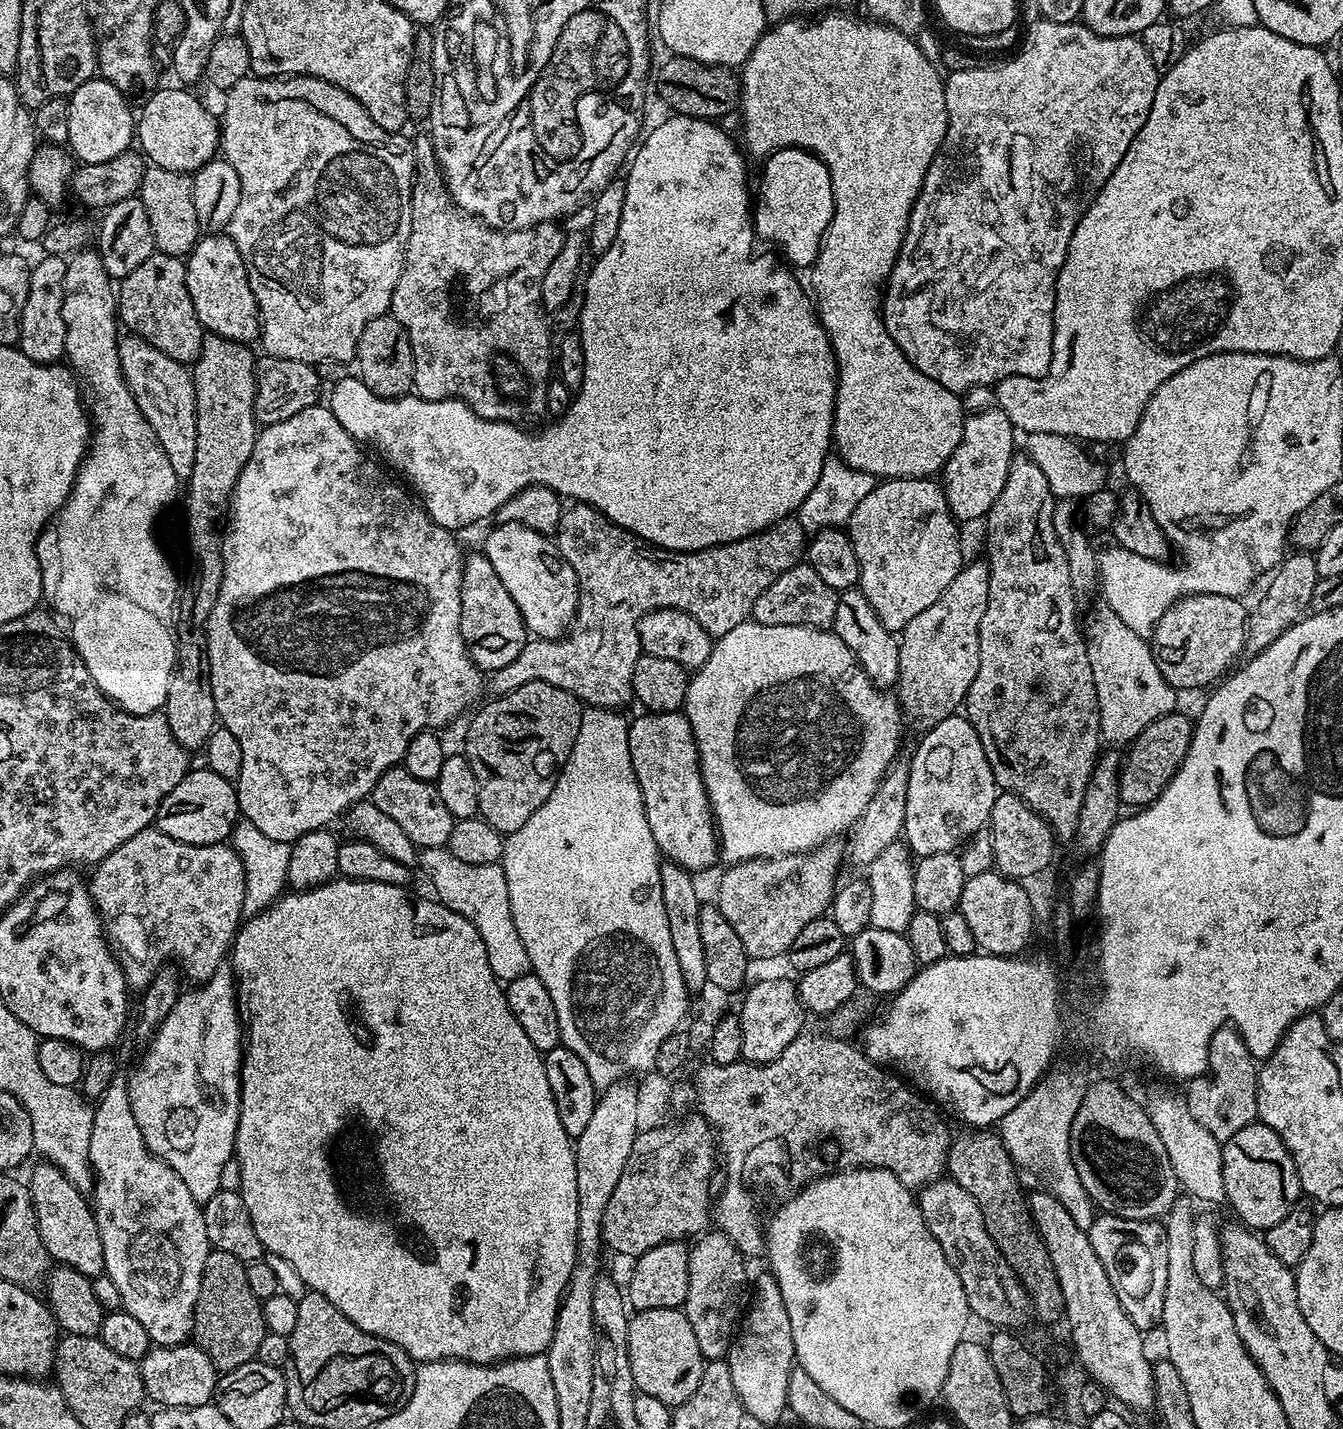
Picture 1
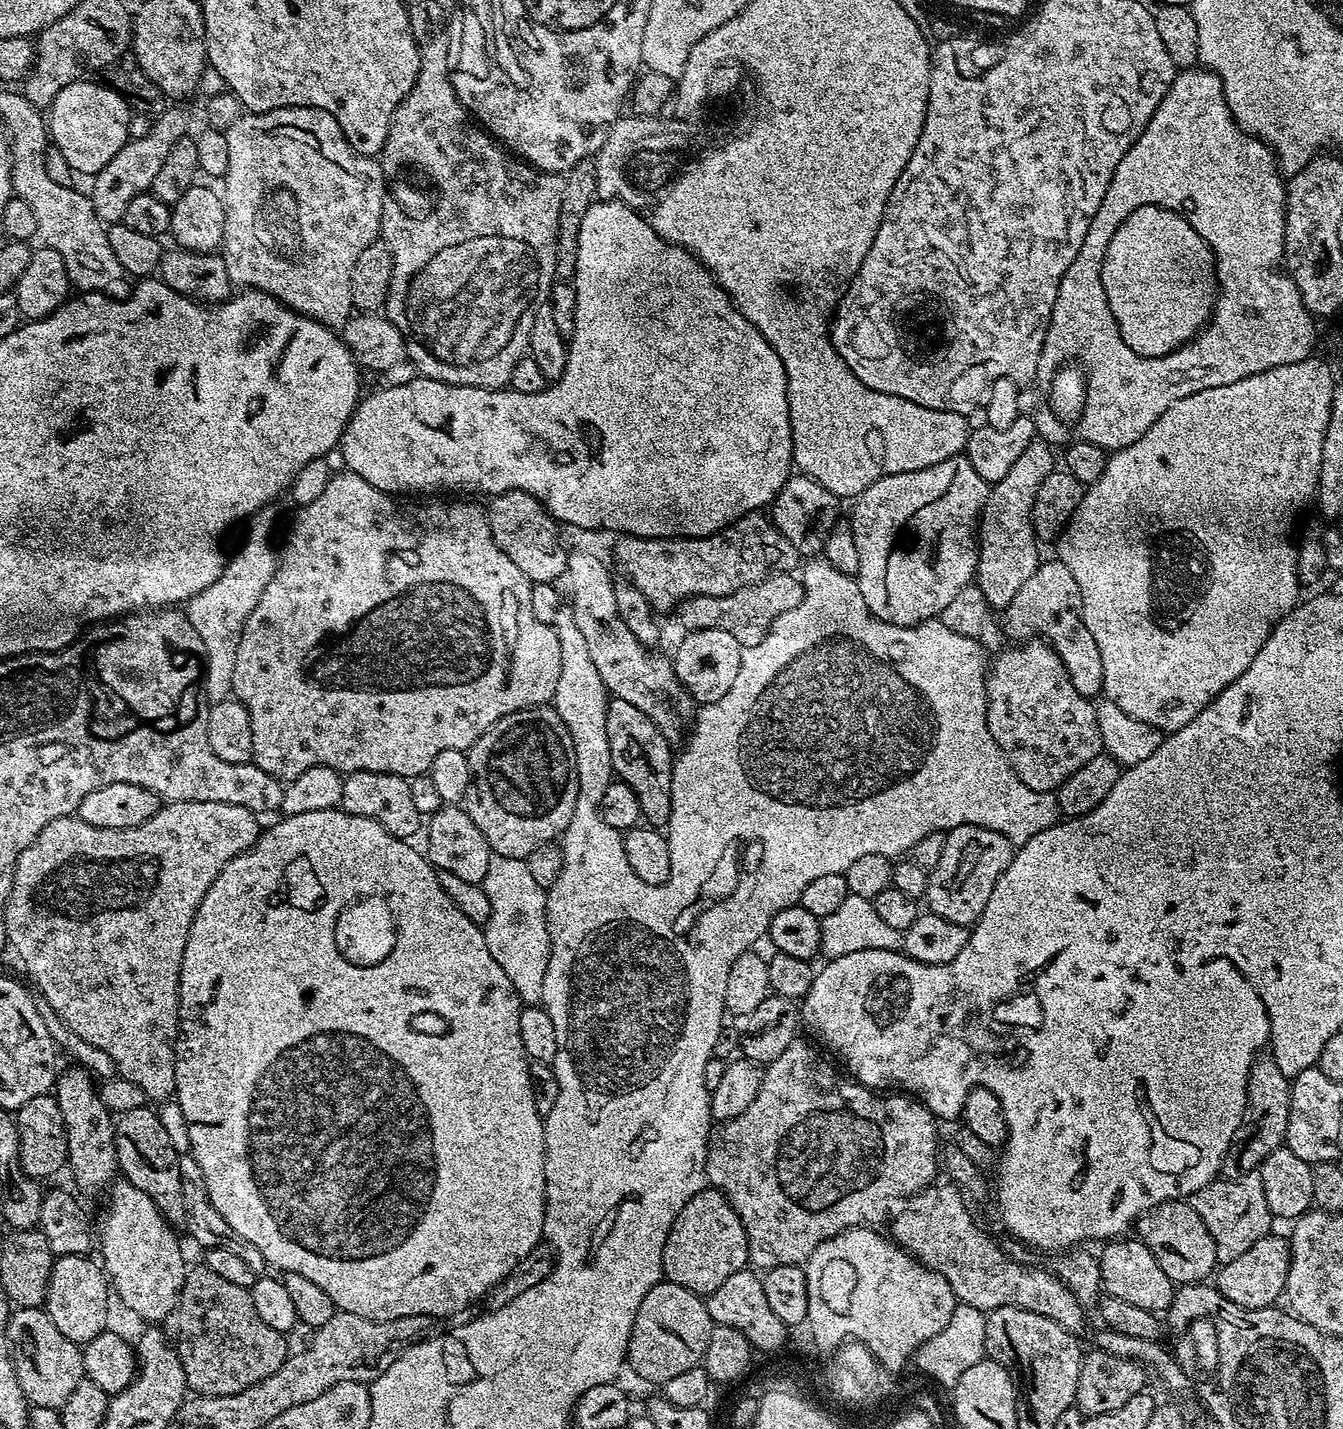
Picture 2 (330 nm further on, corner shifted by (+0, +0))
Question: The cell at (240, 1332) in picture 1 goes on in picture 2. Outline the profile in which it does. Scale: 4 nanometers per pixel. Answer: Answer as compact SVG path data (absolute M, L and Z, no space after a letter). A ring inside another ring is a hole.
M203 1262L197 1264L197 1268L187 1269L178 1301L178 1351L186 1385L201 1396L238 1394L254 1382L270 1378L288 1360L286 1338L283 1332L262 1322L249 1289L226 1282Z

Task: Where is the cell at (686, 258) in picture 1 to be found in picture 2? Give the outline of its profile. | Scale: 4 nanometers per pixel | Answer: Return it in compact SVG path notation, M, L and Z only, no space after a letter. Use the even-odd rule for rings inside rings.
M600 200L590 206L589 210L586 211L585 218L582 219L582 228L578 233L577 270L574 277L576 286L574 334L567 341L568 361L566 362L566 370L560 375L559 380L549 383L548 387L538 394L512 392L510 396L512 400L504 400L505 393L494 388L444 384L441 380L429 380L427 378L408 380L405 384L394 385L393 388L380 388L377 392L370 393L369 396L367 393L357 404L355 410L352 411L352 417L348 419L346 430L343 436L340 437L338 452L344 455L343 467L349 472L366 478L366 482L370 482L370 486L389 494L397 494L396 492L440 492L445 488L446 491L452 492L448 494L472 494L468 492L484 491L488 492L489 497L494 497L501 496L504 492L522 490L526 494L538 498L538 502L542 502L544 509L561 525L573 524L576 528L605 528L608 532L616 532L615 534L626 536L709 536L715 532L720 532L723 528L729 528L738 518L749 516L751 512L760 512L767 509L775 500L778 490L782 490L782 486L794 472L792 431L790 430L790 402L788 401L786 370L782 366L782 358L778 358L778 354L774 354L774 346L770 346L770 342L766 342L766 338L762 338L759 330L736 309L735 304L728 297L728 291L716 282L711 270L697 256L693 256L691 252L670 243L668 240L663 240L653 230L651 223L645 217L643 220L640 216L643 215L637 209L629 208L627 204L621 204L618 200Z

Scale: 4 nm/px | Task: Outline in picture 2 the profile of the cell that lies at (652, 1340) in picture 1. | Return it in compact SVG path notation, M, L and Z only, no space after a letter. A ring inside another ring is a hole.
M661 1279L642 1298L642 1306L638 1306L628 1343L627 1367L632 1367L642 1379L662 1386L703 1361L713 1327L705 1297Z

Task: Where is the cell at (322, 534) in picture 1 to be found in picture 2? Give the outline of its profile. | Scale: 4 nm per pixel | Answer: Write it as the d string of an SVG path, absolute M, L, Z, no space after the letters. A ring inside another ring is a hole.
M340 470L337 476L330 477L324 484L324 492L318 493L297 514L296 521L292 524L292 533L289 534L288 541L282 544L282 551L279 553L276 562L274 576L270 578L270 582L266 582L266 590L262 590L262 598L258 598L258 606L254 606L254 610L250 610L250 618L246 618L238 642L238 654L234 662L232 692L235 699L240 700L242 706L246 706L246 710L250 714L250 730L254 734L253 761L262 770L266 770L266 774L270 774L278 781L287 782L298 778L298 774L302 774L302 770L310 770L310 766L330 766L342 774L370 770L382 774L398 774L405 778L425 775L428 767L434 762L434 758L438 758L438 754L442 754L442 750L467 750L471 748L483 732L490 730L490 726L494 726L494 722L498 722L498 718L502 718L506 714L514 714L523 708L547 705L558 686L558 670L562 670L562 653L558 650L558 634L553 625L540 624L538 618L534 618L534 610L530 610L530 590L533 581L529 580L526 574L522 574L522 570L518 570L518 566L514 566L514 562L510 562L510 558L506 558L506 554L498 546L498 542L494 542L487 511L483 507L479 508L478 505L471 504L468 501L471 499L452 498L449 499L452 500L449 504L428 504L425 508L418 509L415 524L392 500L395 499L389 493L370 486L370 482L366 482L366 478L362 478L353 472Z

